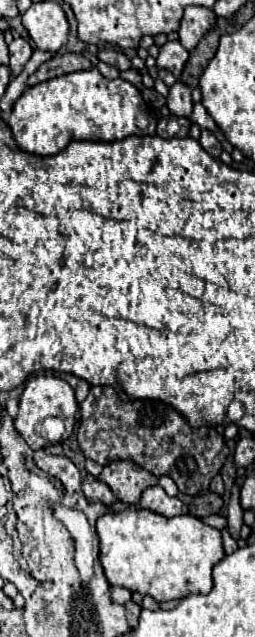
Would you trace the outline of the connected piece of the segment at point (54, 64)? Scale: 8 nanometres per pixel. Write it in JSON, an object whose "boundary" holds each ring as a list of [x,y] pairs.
{"boundary":[[[56,53],[50,61],[42,63],[36,73],[32,73],[28,77],[28,87],[34,87],[42,81],[48,81],[52,77],[58,75],[66,75],[66,73],[74,73],[74,71],[86,71],[92,69],[92,63],[78,53]]]}

